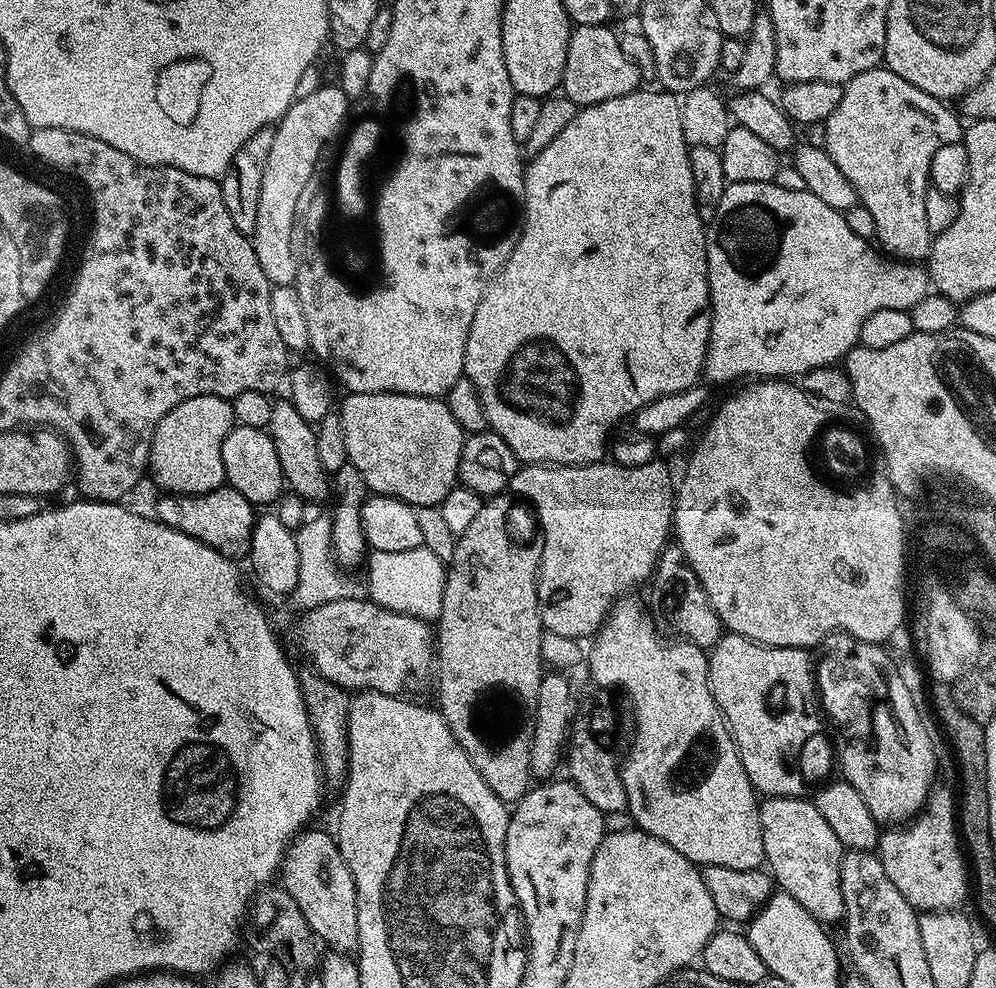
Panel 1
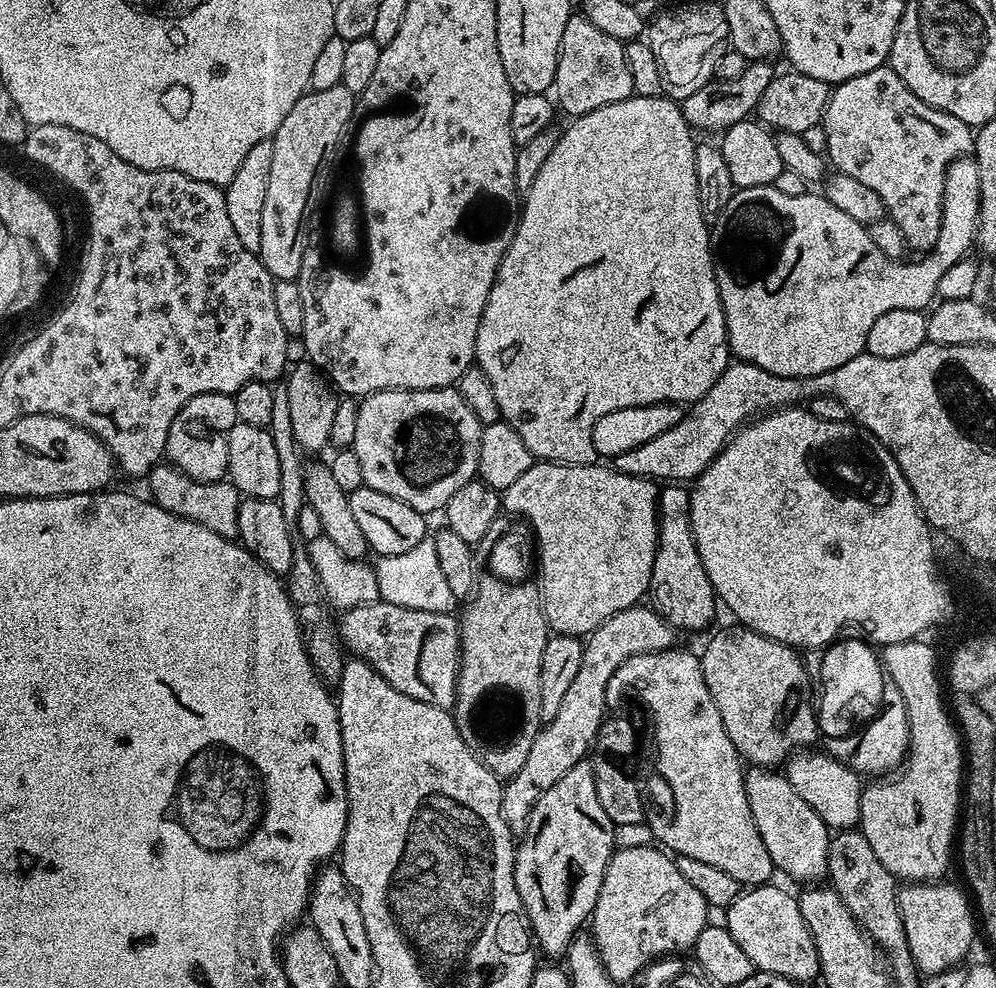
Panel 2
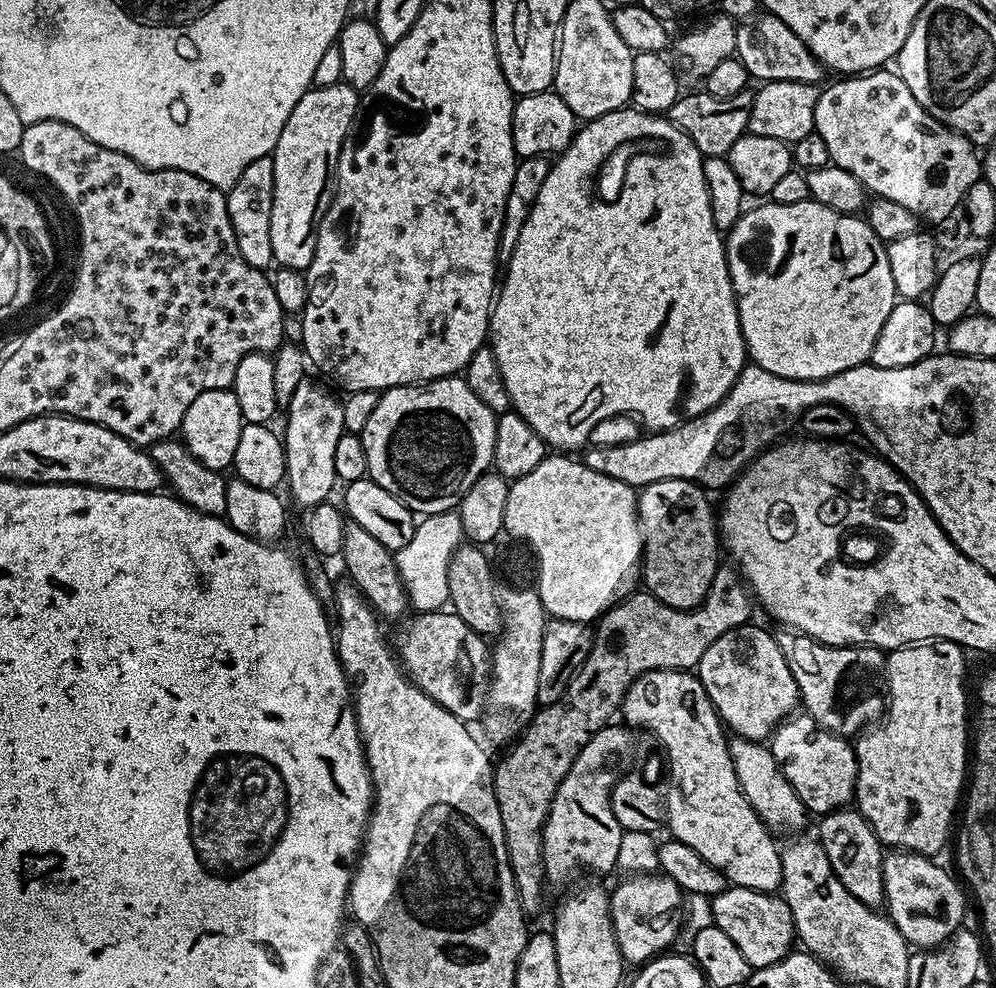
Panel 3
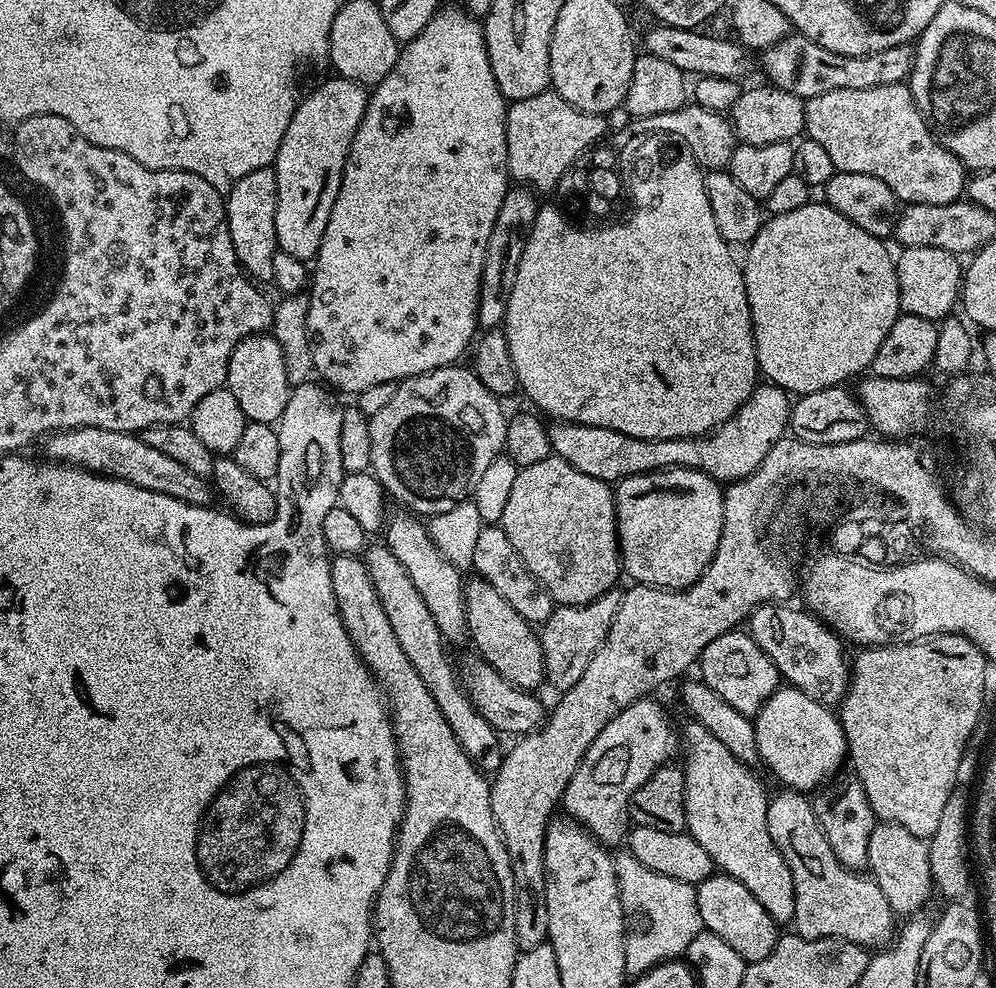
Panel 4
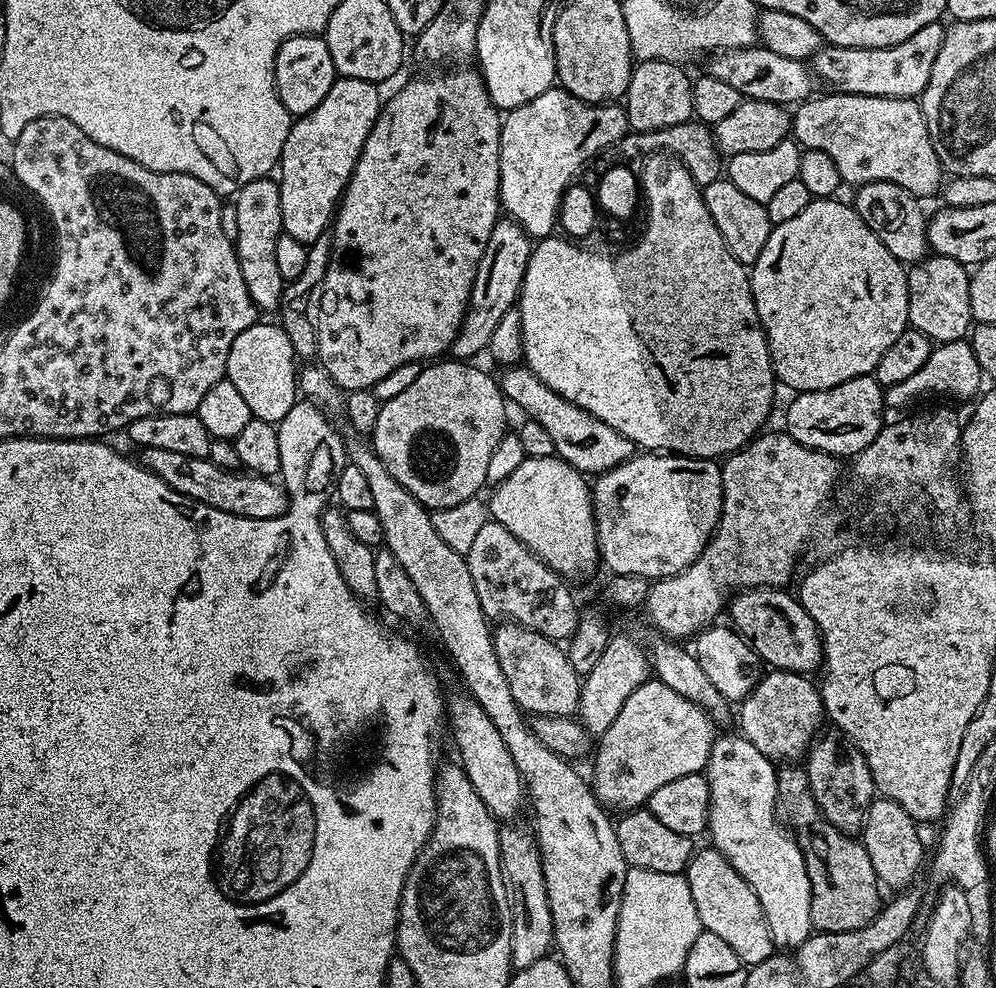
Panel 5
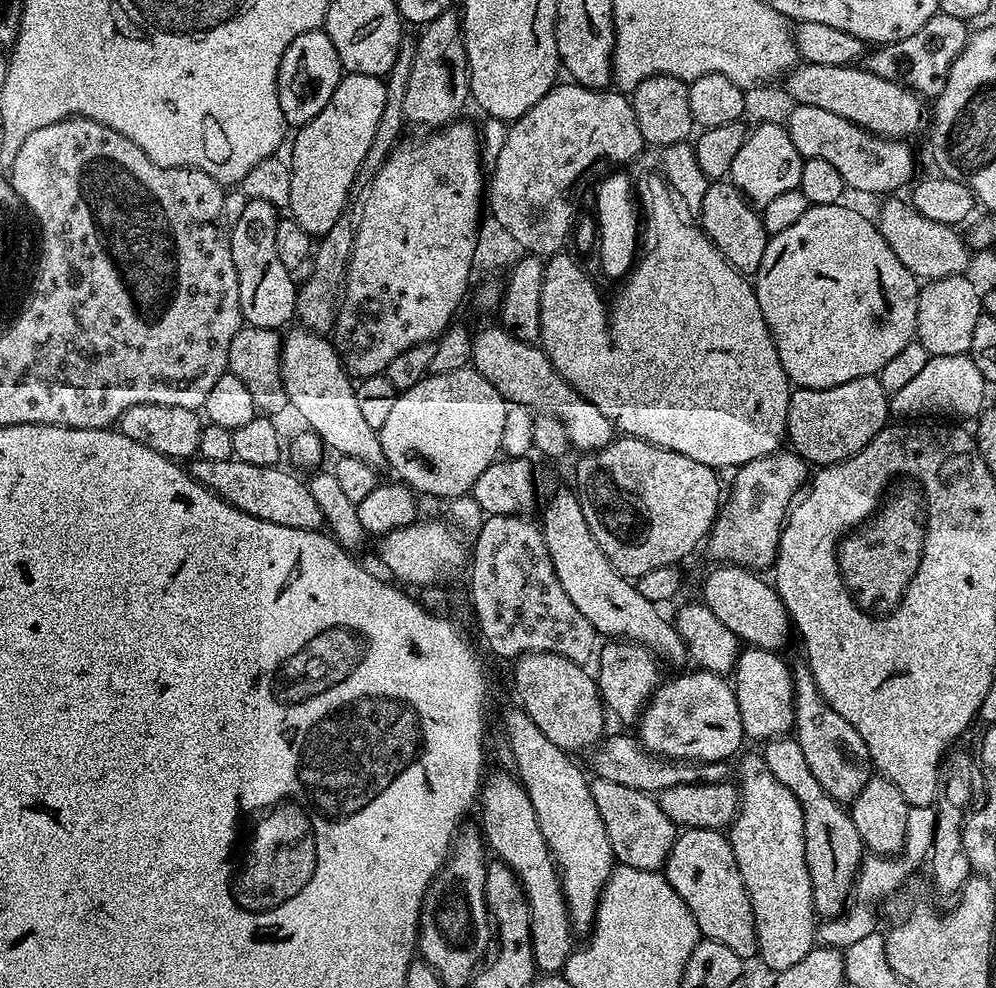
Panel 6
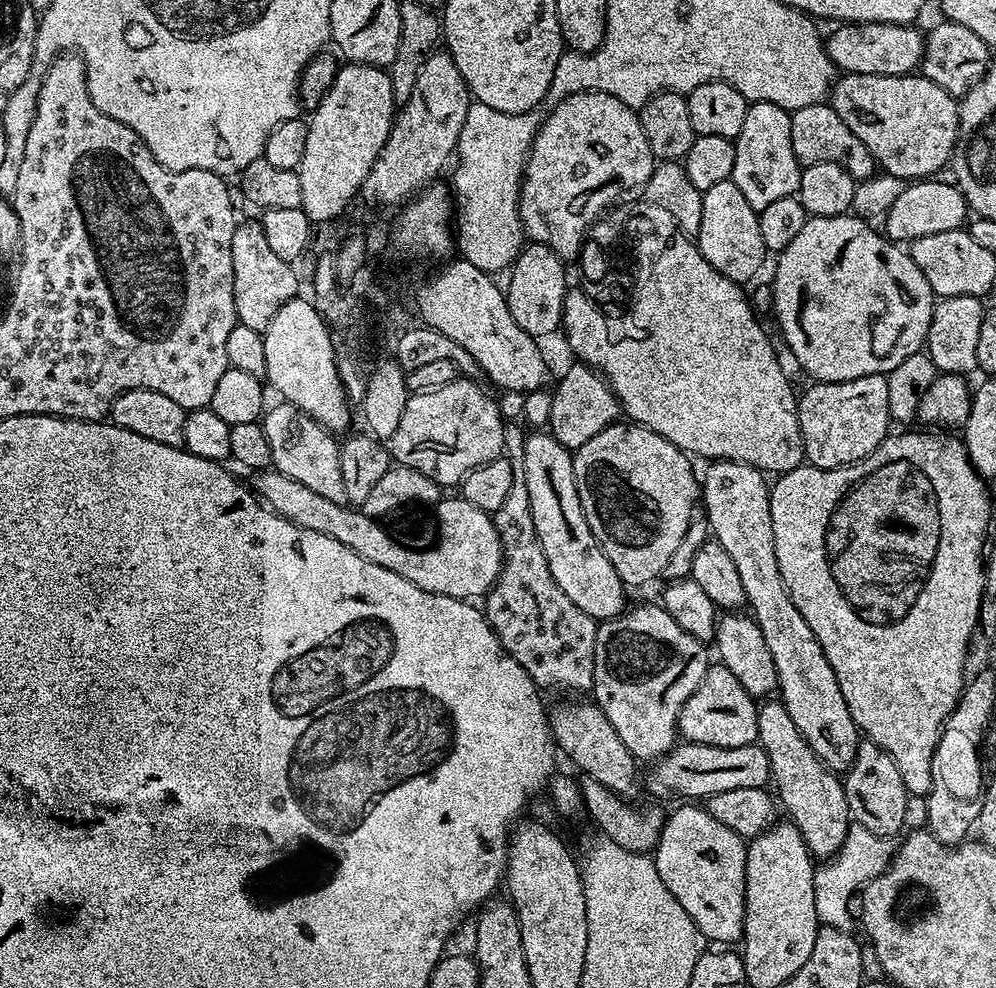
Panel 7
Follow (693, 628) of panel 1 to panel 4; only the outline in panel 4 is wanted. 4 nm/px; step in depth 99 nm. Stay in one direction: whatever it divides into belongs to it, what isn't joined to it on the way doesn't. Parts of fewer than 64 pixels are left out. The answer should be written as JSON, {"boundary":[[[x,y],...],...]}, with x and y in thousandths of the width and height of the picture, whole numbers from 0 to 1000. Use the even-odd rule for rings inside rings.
{"boundary":[[[663,474],[659,478],[646,478],[637,480],[633,484],[621,487],[617,491],[616,501],[618,504],[618,545],[622,548],[622,570],[632,588],[640,591],[652,591],[655,595],[674,595],[686,597],[692,595],[713,573],[713,569],[719,564],[721,557],[721,545],[725,545],[725,528],[727,527],[727,494],[724,487],[715,482],[703,478],[699,474]]]}

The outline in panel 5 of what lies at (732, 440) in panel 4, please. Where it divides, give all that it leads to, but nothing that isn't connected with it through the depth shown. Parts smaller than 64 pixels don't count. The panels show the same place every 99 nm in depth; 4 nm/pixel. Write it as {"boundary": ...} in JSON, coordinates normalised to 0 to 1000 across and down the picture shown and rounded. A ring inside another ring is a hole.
{"boundary":[[[510,370],[501,378],[500,388],[502,396],[506,398],[507,406],[519,409],[527,418],[529,424],[540,427],[552,439],[556,446],[556,459],[563,466],[567,466],[573,474],[578,474],[587,480],[601,480],[616,476],[624,468],[640,461],[639,448],[629,439],[620,439],[616,431],[608,431],[596,419],[576,411],[576,407],[568,407],[548,387],[541,385],[528,370]]]}

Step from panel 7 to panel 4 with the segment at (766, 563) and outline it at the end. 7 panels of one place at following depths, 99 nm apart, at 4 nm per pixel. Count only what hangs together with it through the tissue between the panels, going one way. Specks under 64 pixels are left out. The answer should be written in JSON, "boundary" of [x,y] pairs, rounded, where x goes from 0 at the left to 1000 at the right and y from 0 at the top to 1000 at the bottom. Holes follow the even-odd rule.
{"boundary":[[[840,784],[834,796],[822,799],[814,807],[815,819],[829,844],[829,852],[833,852],[833,860],[841,864],[841,872],[856,881],[867,881],[871,878],[873,844],[880,839],[882,831],[873,816],[873,808],[869,808],[869,800],[865,800],[863,790],[858,784],[847,784]]]}

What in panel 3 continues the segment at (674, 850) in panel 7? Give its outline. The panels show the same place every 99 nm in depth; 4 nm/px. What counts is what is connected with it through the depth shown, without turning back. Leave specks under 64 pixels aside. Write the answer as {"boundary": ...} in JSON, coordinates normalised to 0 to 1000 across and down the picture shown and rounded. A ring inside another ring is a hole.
{"boundary":[[[732,897],[714,908],[714,913],[716,936],[729,944],[741,962],[745,962],[755,981],[772,980],[796,963],[799,951],[797,929],[793,925],[793,917],[789,917],[782,906]]]}

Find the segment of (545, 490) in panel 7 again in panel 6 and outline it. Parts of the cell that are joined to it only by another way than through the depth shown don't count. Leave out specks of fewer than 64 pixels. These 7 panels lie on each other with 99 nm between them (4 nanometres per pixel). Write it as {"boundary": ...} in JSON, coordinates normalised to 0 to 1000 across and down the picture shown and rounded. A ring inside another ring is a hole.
{"boundary":[[[573,493],[556,495],[554,503],[547,508],[544,537],[560,589],[564,589],[564,597],[568,597],[572,609],[580,613],[584,626],[589,626],[603,645],[626,646],[641,652],[665,668],[667,664],[668,673],[683,672],[692,667],[691,656],[685,650],[678,631],[672,624],[670,628],[660,612],[645,605],[638,590],[622,582],[608,561],[604,561],[600,549],[596,549],[596,540],[592,540],[592,532],[588,532],[588,524],[584,524],[582,505]]]}

